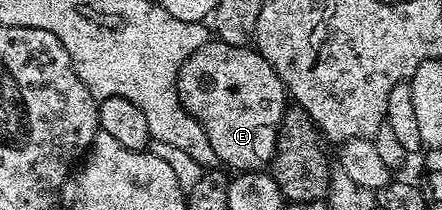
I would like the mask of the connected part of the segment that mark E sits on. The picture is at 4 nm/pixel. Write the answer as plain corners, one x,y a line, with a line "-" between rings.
216,38
199,46
179,70
179,102
201,121
218,161
237,172
260,172
273,163
287,89
256,47
231,46

